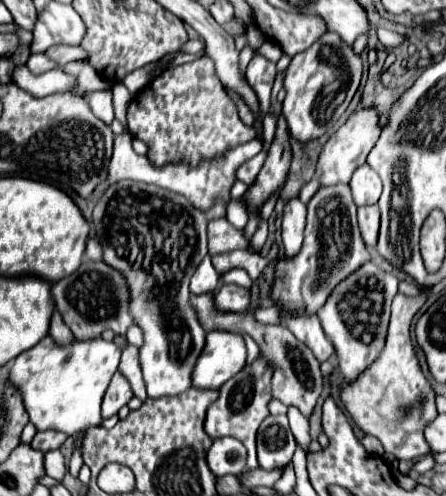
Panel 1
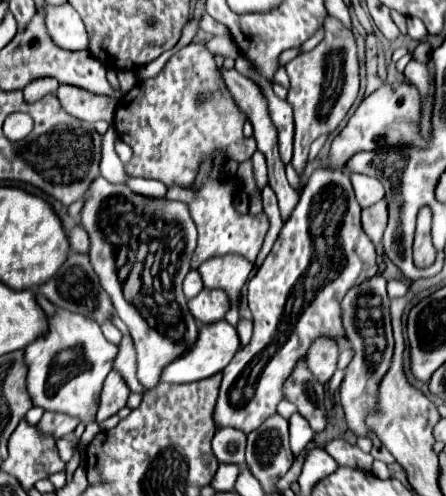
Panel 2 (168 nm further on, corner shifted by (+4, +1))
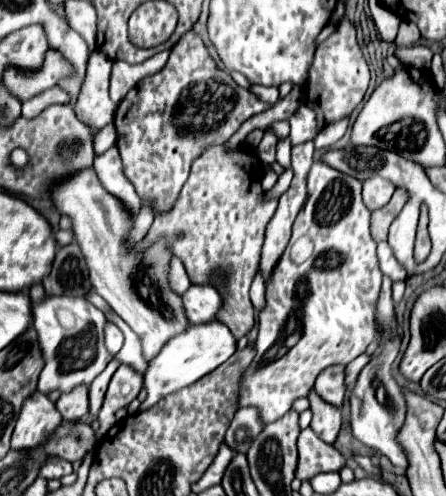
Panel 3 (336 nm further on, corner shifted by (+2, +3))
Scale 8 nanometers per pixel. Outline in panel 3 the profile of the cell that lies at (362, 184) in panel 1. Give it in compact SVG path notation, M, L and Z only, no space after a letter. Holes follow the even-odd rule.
M372 176L362 182L362 200L368 210L376 210L382 208L392 198L394 190L396 190L394 184L390 184L388 180L380 176Z

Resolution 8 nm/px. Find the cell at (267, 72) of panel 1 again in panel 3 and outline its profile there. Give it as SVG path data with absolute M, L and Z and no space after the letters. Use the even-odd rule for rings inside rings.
M300 106L290 118L290 142L292 146L302 144L306 140L312 140L316 136L314 130L314 110L310 110L308 106Z

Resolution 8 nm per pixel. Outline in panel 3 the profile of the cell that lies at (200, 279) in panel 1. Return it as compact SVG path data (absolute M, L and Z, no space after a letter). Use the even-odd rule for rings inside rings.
M172 258L170 261L169 278L170 286L172 286L178 294L184 294L184 292L192 286L192 280L190 280L186 268L184 268L182 261L177 258Z

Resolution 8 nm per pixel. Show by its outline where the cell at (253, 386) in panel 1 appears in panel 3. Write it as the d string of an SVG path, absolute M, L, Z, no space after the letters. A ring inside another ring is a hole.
M324 162L312 164L312 170L308 174L308 196L292 226L288 250L278 260L278 264L266 280L266 302L264 308L258 312L258 340L254 344L256 356L252 364L242 372L238 388L236 408L256 408L262 424L270 424L282 418L296 398L306 396L322 368L332 364L346 366L350 360L360 356L366 350L366 346L376 338L374 306L382 282L382 272L378 268L376 242L372 240L368 228L370 210L364 206L360 192L360 180L334 170ZM302 236L310 238L314 250L308 260L296 264L290 256L290 248Z

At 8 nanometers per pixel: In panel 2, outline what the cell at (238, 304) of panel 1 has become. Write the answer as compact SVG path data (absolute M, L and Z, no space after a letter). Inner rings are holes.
M204 288L198 296L188 300L188 308L200 324L212 324L212 322L224 320L230 308L230 302L228 302L226 292Z

